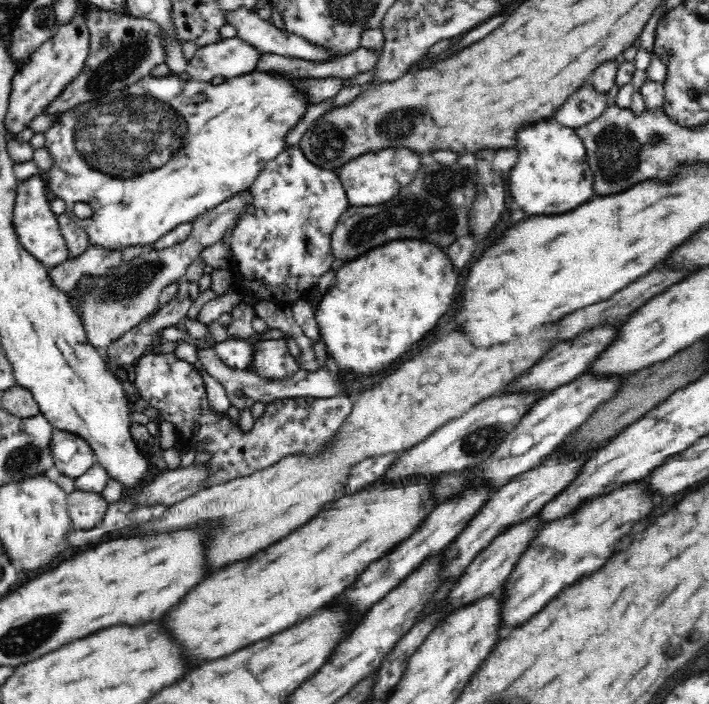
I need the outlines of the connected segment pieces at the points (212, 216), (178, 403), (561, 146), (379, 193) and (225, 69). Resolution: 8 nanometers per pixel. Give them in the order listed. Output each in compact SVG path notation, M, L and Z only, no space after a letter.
M251 190L245 191L206 214L200 214L192 222L194 233L188 241L160 250L147 248L132 260L106 270L103 275L91 275L91 285L87 289L74 289L70 294L70 304L78 315L91 346L103 352L123 334L138 326L147 317L152 317L159 310L162 289L171 282L180 281L181 276L186 274L188 265L198 257L202 248L222 240L224 232L234 226L237 216L250 202L250 196Z
M148 352L134 363L134 370L134 384L143 402L147 401L155 408L162 420L173 424L177 446L181 446L178 450L207 452L210 456L205 463L207 473L201 480L202 489L252 476L288 456L322 456L324 448L337 438L354 408L349 396L277 398L266 404L264 412L253 418L252 428L244 431L229 413L210 407L204 377L190 362L178 359L173 353Z
M554 118L542 119L518 130L514 148L518 150L518 162L507 174L507 182L512 198L524 212L528 212L528 214L562 214L562 212L574 210L576 206L584 204L592 196L590 170L588 170L588 166L582 166L586 160L585 145L576 134L575 129L562 126Z
M386 148L375 152L368 152L353 158L338 173L340 183L346 192L350 206L372 206L380 205L384 202L389 202L405 188L405 185L410 184L415 178L420 168L420 158L416 160L416 156L412 156L407 148Z
M242 37L226 38L218 44L208 44L196 50L196 54L188 61L186 72L192 79L200 82L210 82L214 76L223 76L224 79L236 78L250 74L258 68L265 52L246 42Z

